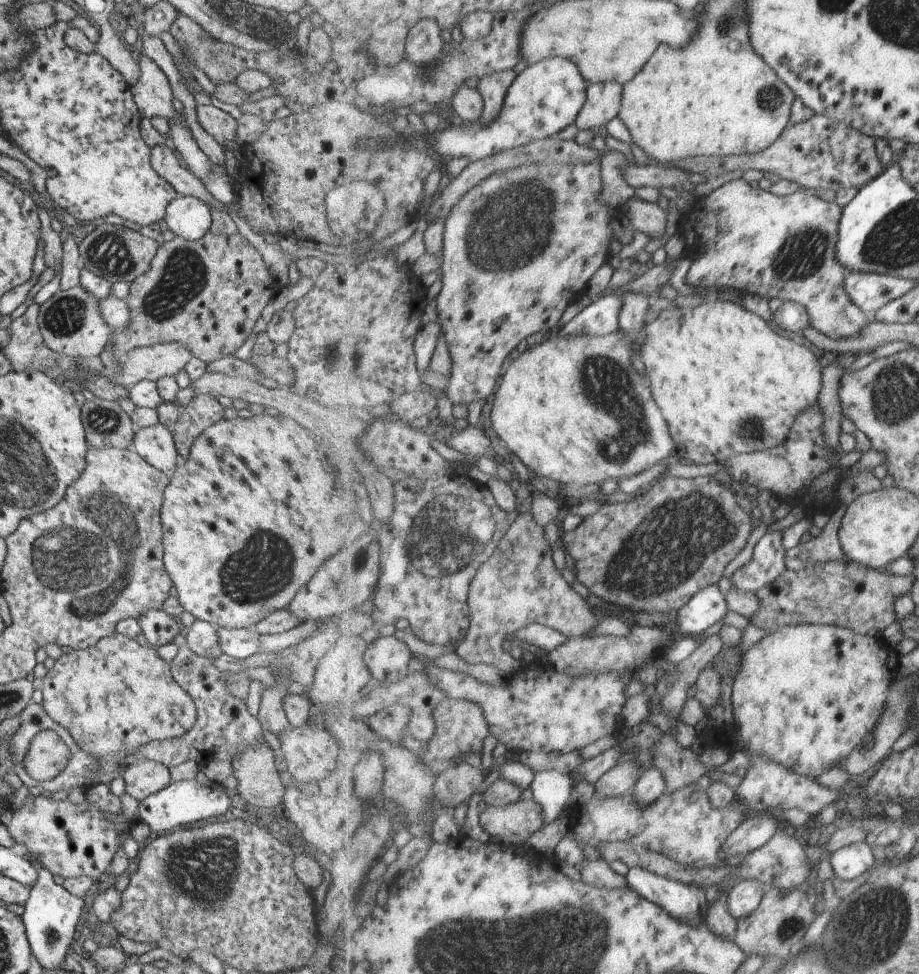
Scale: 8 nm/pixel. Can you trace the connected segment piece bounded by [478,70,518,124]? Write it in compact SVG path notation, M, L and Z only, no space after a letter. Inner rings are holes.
M503 70L503 72L493 72L479 80L478 91L484 98L484 111L483 116L478 120L479 124L489 124L499 116L507 92L517 75L513 70Z

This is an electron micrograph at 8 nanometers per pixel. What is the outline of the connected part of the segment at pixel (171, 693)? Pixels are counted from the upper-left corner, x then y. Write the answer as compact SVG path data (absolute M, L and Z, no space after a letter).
M117 632L100 638L85 650L70 651L54 660L53 666L42 678L40 688L42 707L51 720L60 724L72 736L84 753L98 760L98 770L91 772L93 787L98 783L108 785L123 769L126 756L149 741L168 739L185 734L196 721L196 706L170 675L170 666L147 643L140 647L135 639Z

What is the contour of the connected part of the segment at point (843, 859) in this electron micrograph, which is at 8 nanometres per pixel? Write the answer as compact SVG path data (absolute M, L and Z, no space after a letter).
M866 842L851 843L837 849L830 856L832 870L841 880L855 880L869 868L877 865L877 858L871 845Z

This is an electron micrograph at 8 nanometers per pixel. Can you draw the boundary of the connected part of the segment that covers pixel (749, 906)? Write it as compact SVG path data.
M757 879L740 882L728 893L727 911L737 921L747 918L759 908L766 893L767 888Z

